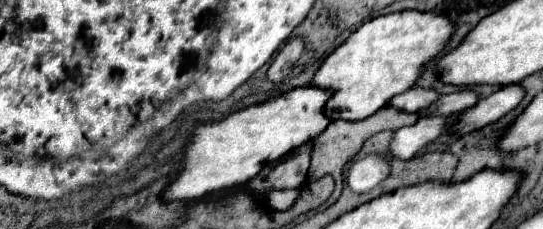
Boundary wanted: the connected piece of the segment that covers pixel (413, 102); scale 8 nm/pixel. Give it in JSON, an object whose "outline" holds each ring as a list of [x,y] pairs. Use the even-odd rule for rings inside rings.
{"outline":[[[415,87],[415,89],[409,89],[401,95],[395,95],[389,105],[393,109],[399,109],[399,111],[407,111],[407,113],[417,113],[421,109],[425,109],[427,105],[431,105],[431,101],[435,101],[437,93],[433,89],[421,89],[421,87]]]}

